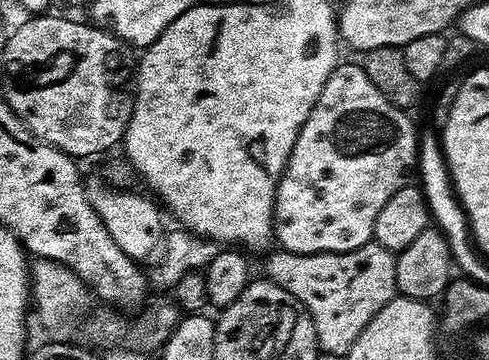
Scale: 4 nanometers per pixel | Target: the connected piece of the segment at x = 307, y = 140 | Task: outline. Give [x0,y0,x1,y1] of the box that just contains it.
[273,64,419,255]

